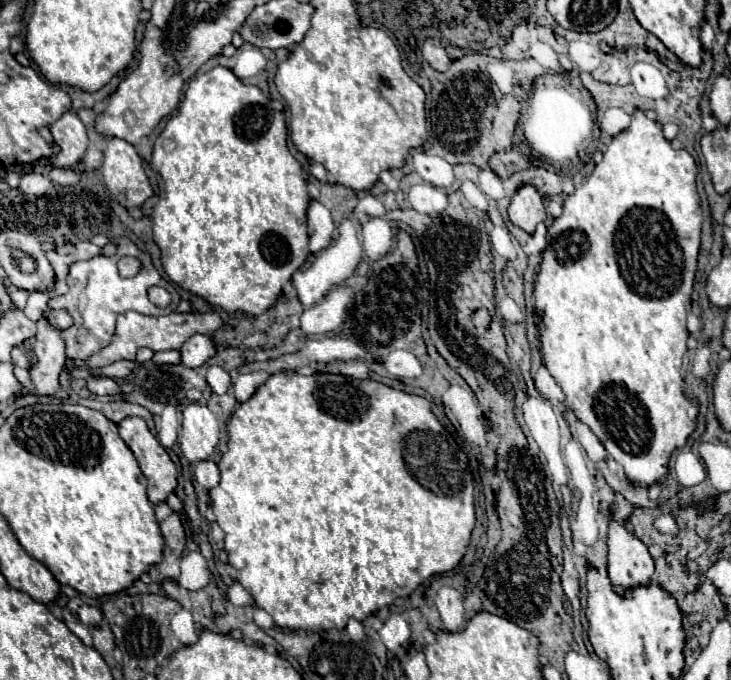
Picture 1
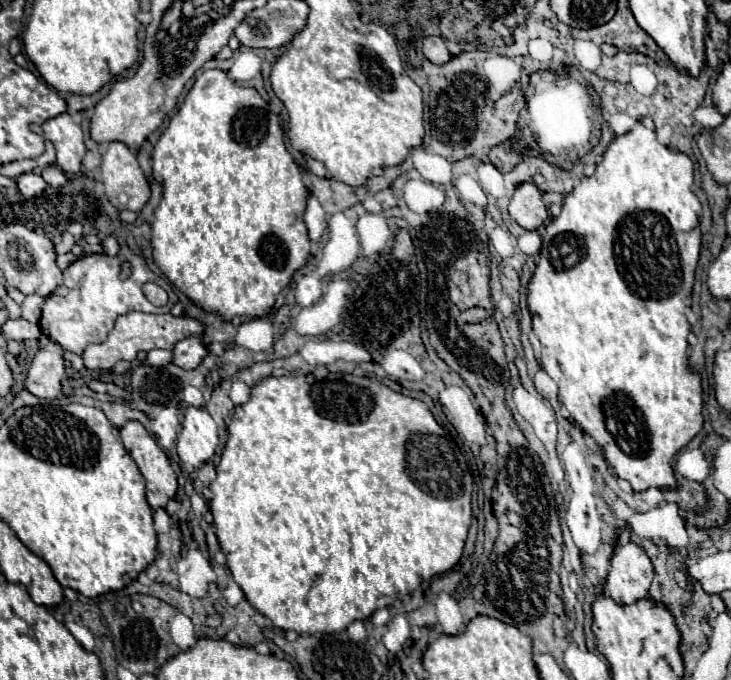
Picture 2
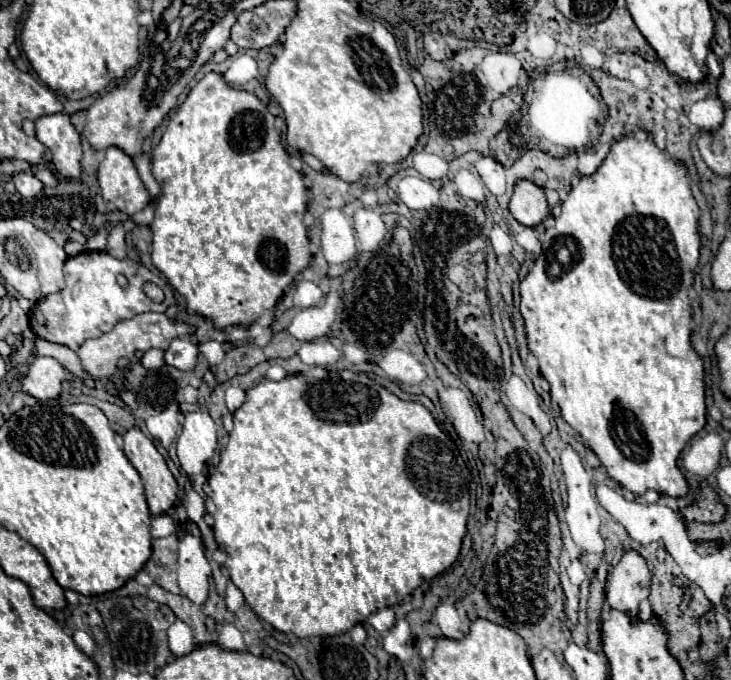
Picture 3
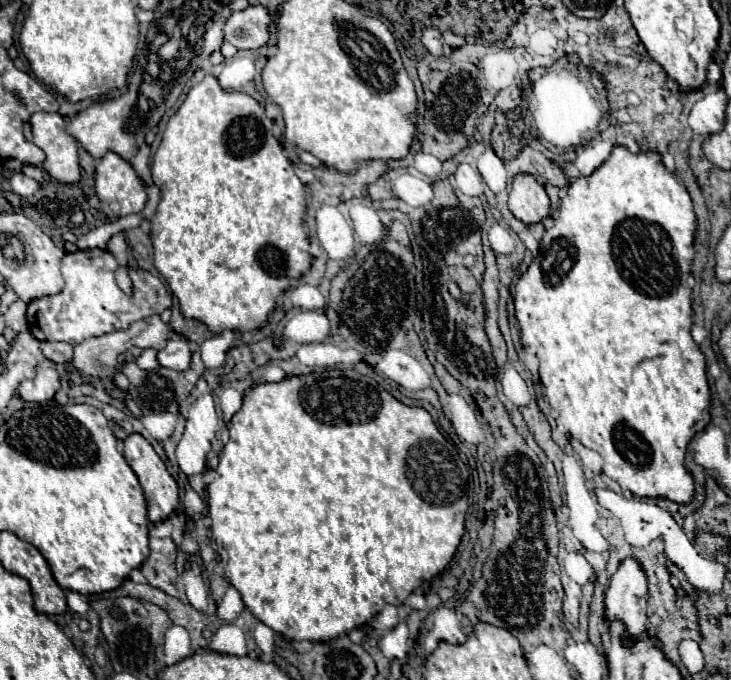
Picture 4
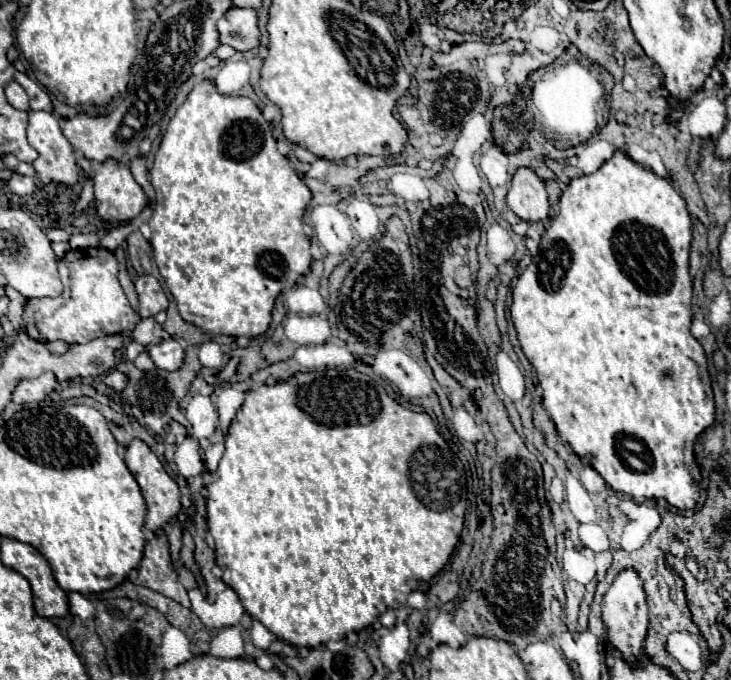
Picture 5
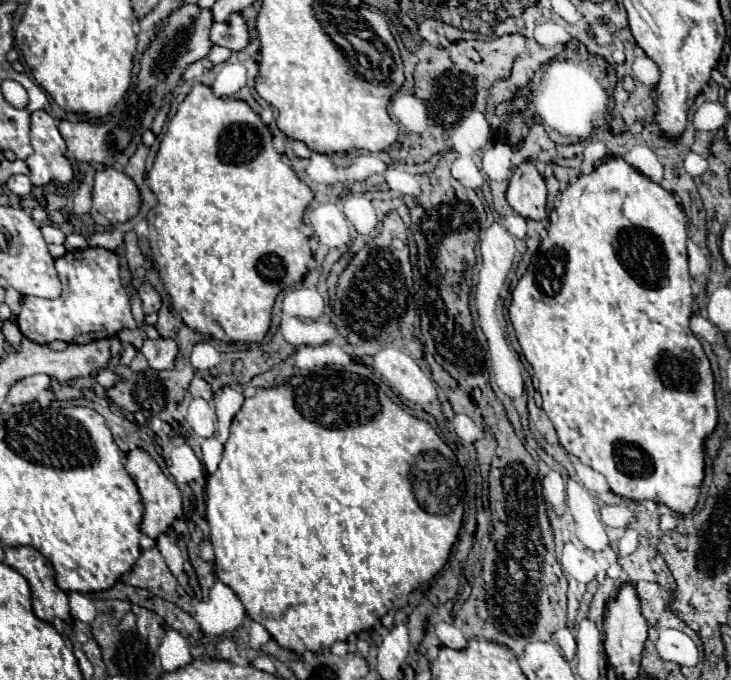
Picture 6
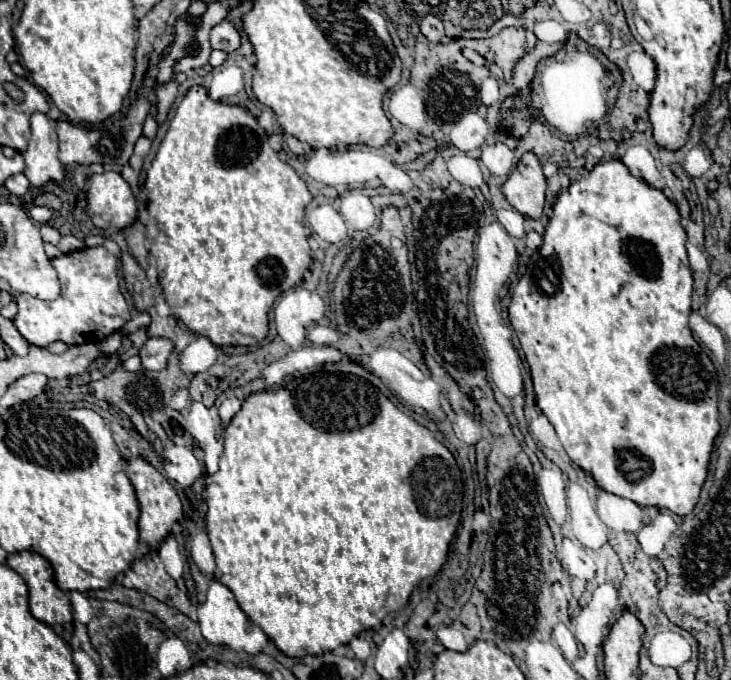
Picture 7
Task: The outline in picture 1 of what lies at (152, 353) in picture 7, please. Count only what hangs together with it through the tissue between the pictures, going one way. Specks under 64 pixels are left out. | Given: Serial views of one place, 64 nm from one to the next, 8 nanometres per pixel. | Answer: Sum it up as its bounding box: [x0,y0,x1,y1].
[180,334,216,368]

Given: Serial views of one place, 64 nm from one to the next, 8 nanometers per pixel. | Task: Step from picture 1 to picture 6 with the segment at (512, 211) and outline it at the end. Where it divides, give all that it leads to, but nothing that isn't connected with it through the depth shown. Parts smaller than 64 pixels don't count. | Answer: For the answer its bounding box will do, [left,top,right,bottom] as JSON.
[506,160,546,218]

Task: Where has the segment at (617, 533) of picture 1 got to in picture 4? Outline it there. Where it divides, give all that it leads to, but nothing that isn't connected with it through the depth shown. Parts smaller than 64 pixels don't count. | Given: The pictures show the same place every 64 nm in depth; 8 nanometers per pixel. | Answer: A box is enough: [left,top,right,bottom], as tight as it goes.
[606,558,648,646]

